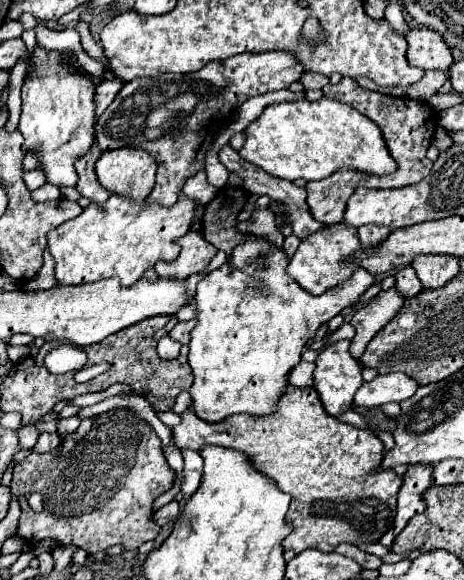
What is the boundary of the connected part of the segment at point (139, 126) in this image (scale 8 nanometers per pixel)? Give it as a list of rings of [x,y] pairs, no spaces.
[[[265,51],[213,61],[195,73],[163,73],[155,79],[133,79],[123,85],[113,103],[97,119],[97,145],[101,151],[131,147],[153,155],[157,163],[157,183],[147,203],[173,207],[185,181],[205,169],[209,149],[237,109],[255,95],[287,89],[293,81],[299,81],[301,73],[303,67],[293,55],[285,51]]]

